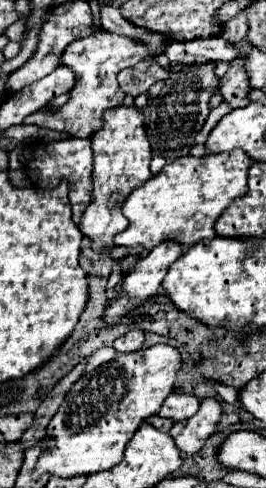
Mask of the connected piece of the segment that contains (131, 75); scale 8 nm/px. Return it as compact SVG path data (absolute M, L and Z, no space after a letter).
M147 59L143 63L137 63L135 67L123 69L119 71L117 79L119 79L119 87L125 93L131 93L133 97L145 93L155 81L167 79L169 71L165 71L155 59Z

